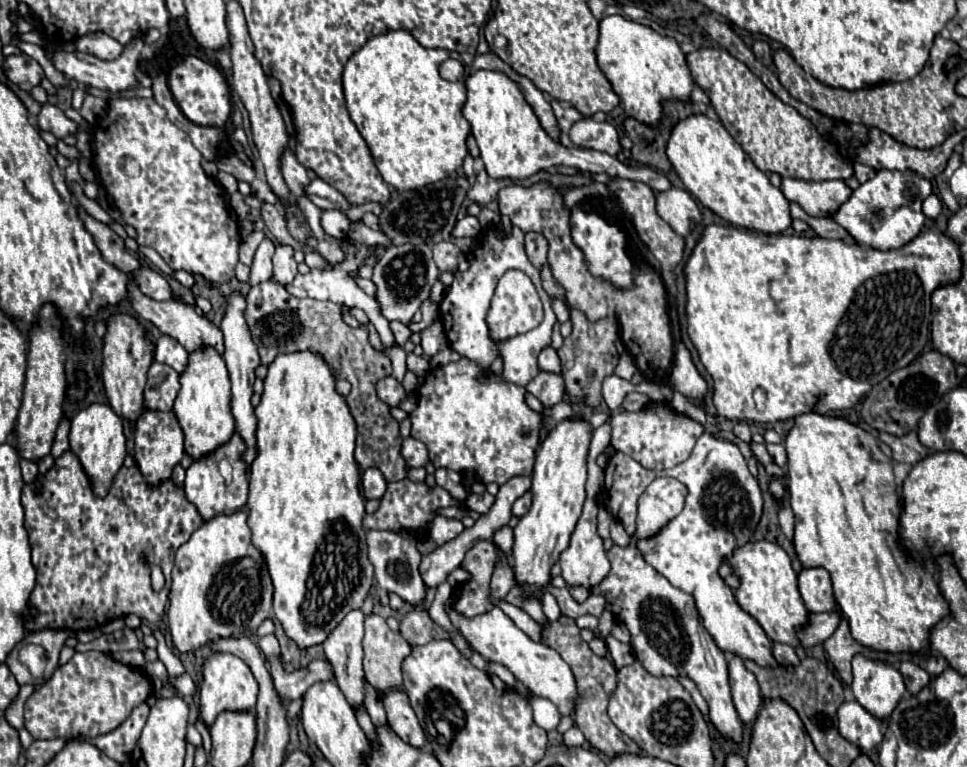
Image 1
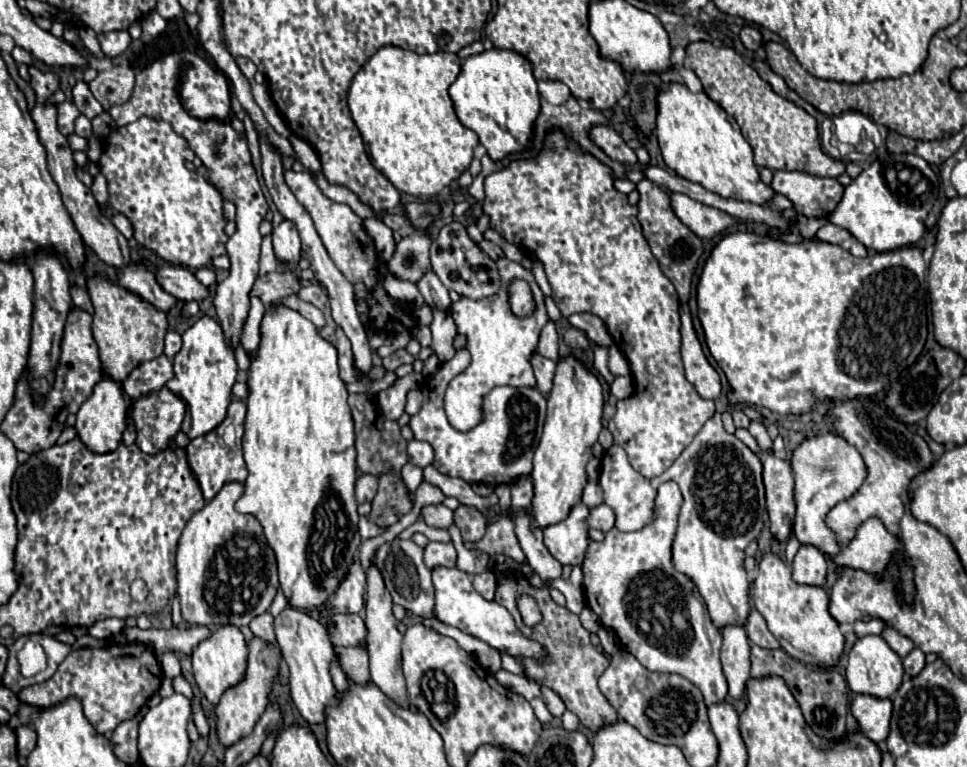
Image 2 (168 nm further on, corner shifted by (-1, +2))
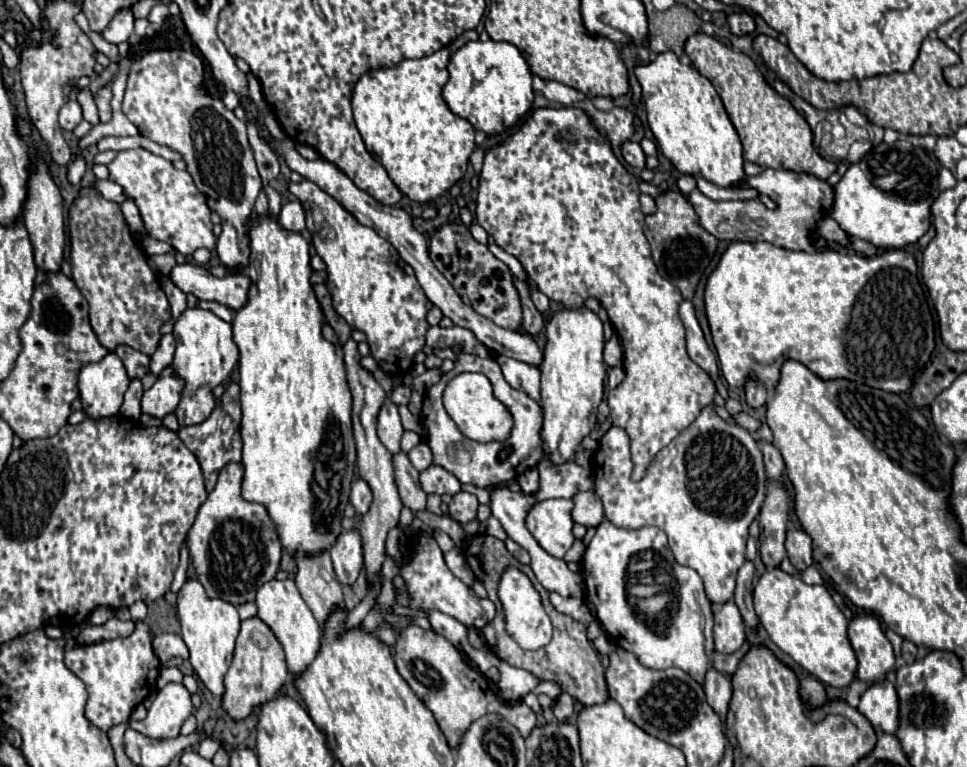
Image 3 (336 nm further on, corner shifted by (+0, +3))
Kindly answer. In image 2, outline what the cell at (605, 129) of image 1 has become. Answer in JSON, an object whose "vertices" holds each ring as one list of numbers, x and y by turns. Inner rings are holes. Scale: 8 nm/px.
{"vertices":[[596,126,590,132,592,140,612,158,618,160,622,164,636,164,636,152,620,138,620,134,614,128,604,128,604,126]]}

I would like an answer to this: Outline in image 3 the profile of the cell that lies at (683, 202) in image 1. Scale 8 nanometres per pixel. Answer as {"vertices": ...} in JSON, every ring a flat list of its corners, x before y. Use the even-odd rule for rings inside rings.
{"vertices":[[781,169,781,173,785,173,785,177,801,177,801,181,789,183,789,185,785,183,785,187,781,189,781,199,775,201,777,203,775,211,769,211,759,201,713,201,713,199,705,197,699,189,689,193,687,199,695,209,699,225,717,239,729,239,729,225,731,225,741,233,755,231,759,235,759,239,763,239,771,245,783,247,783,249,815,251,813,239,811,239,811,227,815,225,817,219,823,219,829,215,833,197,835,197,833,187,815,175,795,173,795,171,787,171,787,169],[719,225,721,225,721,233,719,233]]}

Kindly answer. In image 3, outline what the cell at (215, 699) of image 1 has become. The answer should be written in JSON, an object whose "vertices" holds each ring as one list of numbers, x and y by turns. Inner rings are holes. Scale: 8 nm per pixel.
{"vertices":[[185,581,177,595,177,615,181,623,181,637,191,653,191,665,201,683,213,693,223,695,223,677,231,665,235,639,239,635,239,613,231,603,221,599,209,599,199,581]]}

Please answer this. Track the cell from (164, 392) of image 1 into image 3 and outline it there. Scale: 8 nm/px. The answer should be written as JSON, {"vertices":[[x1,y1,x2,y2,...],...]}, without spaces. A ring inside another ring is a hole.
{"vertices":[[121,345,117,347,115,355,123,361,125,369,127,369,127,375,129,379,143,379,147,373,149,373,149,365,151,365,151,357,127,347,127,345]]}

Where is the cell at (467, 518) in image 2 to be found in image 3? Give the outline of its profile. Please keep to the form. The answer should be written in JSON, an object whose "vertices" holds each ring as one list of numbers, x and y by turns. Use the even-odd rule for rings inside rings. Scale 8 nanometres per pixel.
{"vertices":[[465,491,453,495,453,501,449,503,449,515,459,523,469,523,477,519,477,509,479,509,477,497]]}

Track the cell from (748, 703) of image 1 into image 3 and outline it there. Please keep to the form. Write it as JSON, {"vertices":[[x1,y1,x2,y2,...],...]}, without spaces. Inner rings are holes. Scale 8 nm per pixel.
{"vertices":[[733,601,715,607,713,633,715,633,715,649,725,655,735,653,747,641,741,613]]}

